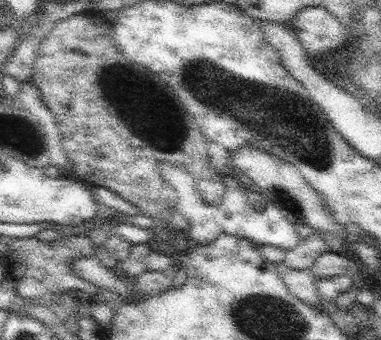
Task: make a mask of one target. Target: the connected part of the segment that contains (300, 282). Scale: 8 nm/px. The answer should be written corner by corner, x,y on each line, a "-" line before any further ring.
279,262
276,268
291,293
294,293
311,305
320,307
322,290
318,287
317,279
311,268
296,270
288,268
285,262

